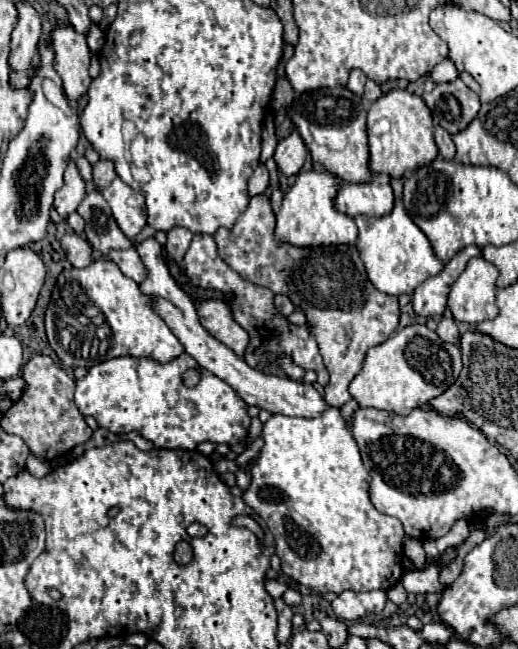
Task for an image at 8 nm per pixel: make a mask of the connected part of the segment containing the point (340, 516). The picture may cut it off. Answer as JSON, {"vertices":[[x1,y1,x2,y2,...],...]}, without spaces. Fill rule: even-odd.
{"vertices":[[329,407,327,411,323,411,319,417,313,417,313,419,305,419,305,417,287,417,287,415,271,415,271,419,263,425,263,449,259,451,257,457,253,457,249,463,245,465,239,465,235,461,229,461,229,465,217,465,217,471,219,473,237,473,239,469,251,473,251,485,249,489,243,493,243,499,249,507,253,507,253,511,267,523,267,527,271,529,273,537,275,537,275,545,277,545,277,553,281,557,281,571,285,575,289,575,291,579,295,579,297,583,305,585,305,587,311,587,315,589,317,593,323,593,323,591,333,591,333,593,343,593,347,589,351,591,375,591,375,589,383,589,383,591,389,591,391,587,395,587,401,579,403,579,403,525,399,519,395,517,389,517,385,513,379,513,373,503,369,501,369,473,365,471,363,467,363,461,361,461,361,455,359,455,359,449,357,449,357,443,351,435,351,431,345,427,345,421,339,413,339,409,333,409]]}

